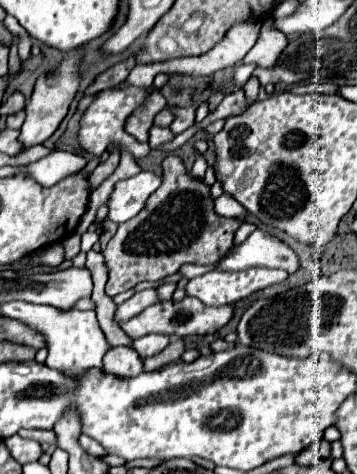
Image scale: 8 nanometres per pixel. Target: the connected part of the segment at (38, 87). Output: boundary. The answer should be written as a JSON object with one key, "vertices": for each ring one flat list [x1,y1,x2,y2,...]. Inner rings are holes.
{"vertices":[[73,50,73,52,69,52,69,54,61,60,61,64,57,66,57,70,59,70,59,74,61,74,57,86,49,88,49,86,45,84,45,74,41,74,41,76,37,78,33,96,29,98,29,102,27,102,27,106,25,106,27,118,25,118,25,124,23,124,23,128,21,128,21,136,19,136,19,140,23,142,25,148,31,148,31,146,35,146,35,144,43,144,43,142,57,130,57,126,61,124,61,120,67,116,69,106,71,106,71,102,73,102,73,98,75,98,75,94,77,94,77,90,79,90,79,82,81,82,81,70,79,70,81,56,83,56,83,50]]}

